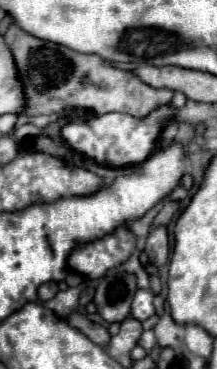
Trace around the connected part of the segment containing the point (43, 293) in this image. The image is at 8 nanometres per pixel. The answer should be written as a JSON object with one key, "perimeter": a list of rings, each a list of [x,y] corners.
{"perimeter":[[[46,282],[46,284],[42,284],[42,286],[38,288],[38,300],[40,300],[40,302],[46,302],[46,300],[54,298],[56,292],[58,292],[56,282]]]}

